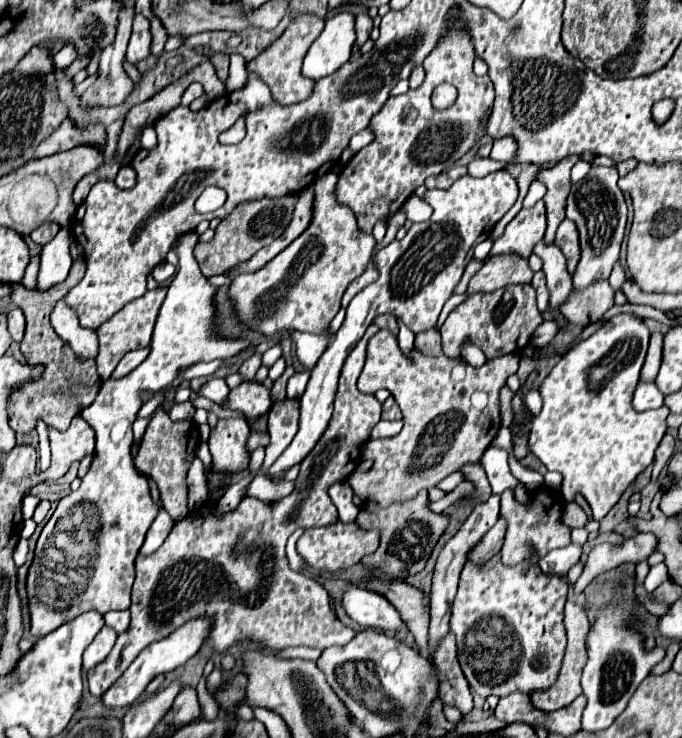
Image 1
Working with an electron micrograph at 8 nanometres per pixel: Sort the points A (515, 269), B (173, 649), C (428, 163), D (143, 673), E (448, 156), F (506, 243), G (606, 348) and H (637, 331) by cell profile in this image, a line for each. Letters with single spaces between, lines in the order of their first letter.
A
B D
C E
F
G H

